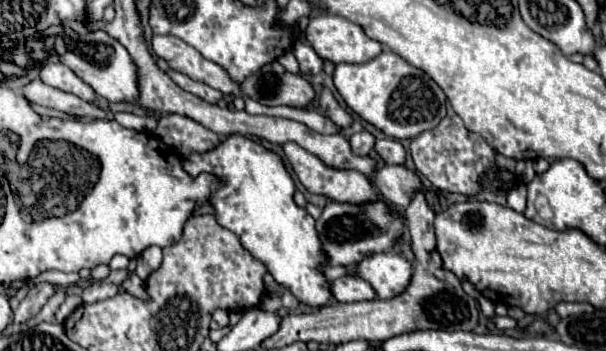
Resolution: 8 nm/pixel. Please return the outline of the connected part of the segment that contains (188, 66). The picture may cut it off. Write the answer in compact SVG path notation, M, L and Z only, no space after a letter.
M154 35L152 39L152 51L166 59L168 65L184 75L188 75L194 81L206 83L224 95L232 97L246 97L240 89L240 83L230 81L230 75L226 69L222 69L214 61L206 61L192 45L186 45L182 39L174 35Z

